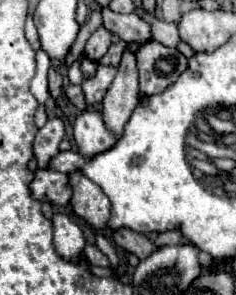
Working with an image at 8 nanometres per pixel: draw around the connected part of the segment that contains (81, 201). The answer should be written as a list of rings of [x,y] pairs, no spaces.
[[[81,170],[69,174],[69,188],[71,188],[71,208],[77,216],[87,220],[95,228],[103,228],[109,222],[111,202],[103,194],[103,190],[91,182]]]

